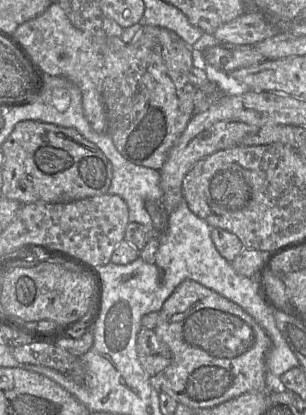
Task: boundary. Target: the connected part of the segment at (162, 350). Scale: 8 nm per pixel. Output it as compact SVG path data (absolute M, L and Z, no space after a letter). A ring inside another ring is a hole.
M141 329L137 336L136 350L139 362L151 378L167 368L172 360L171 351L154 330Z

